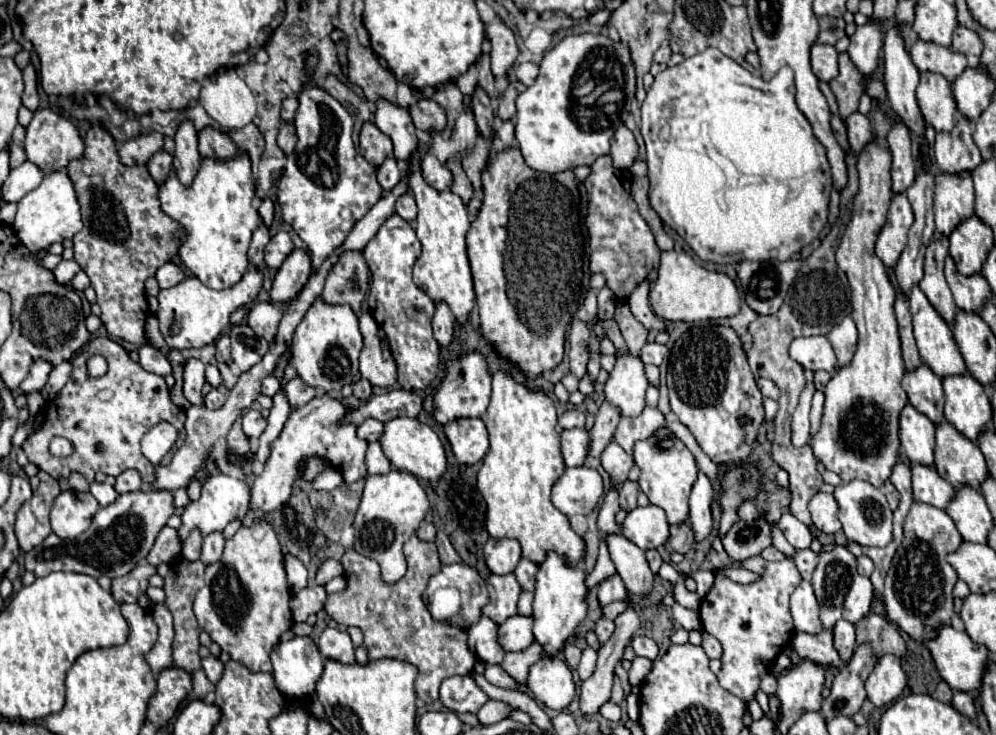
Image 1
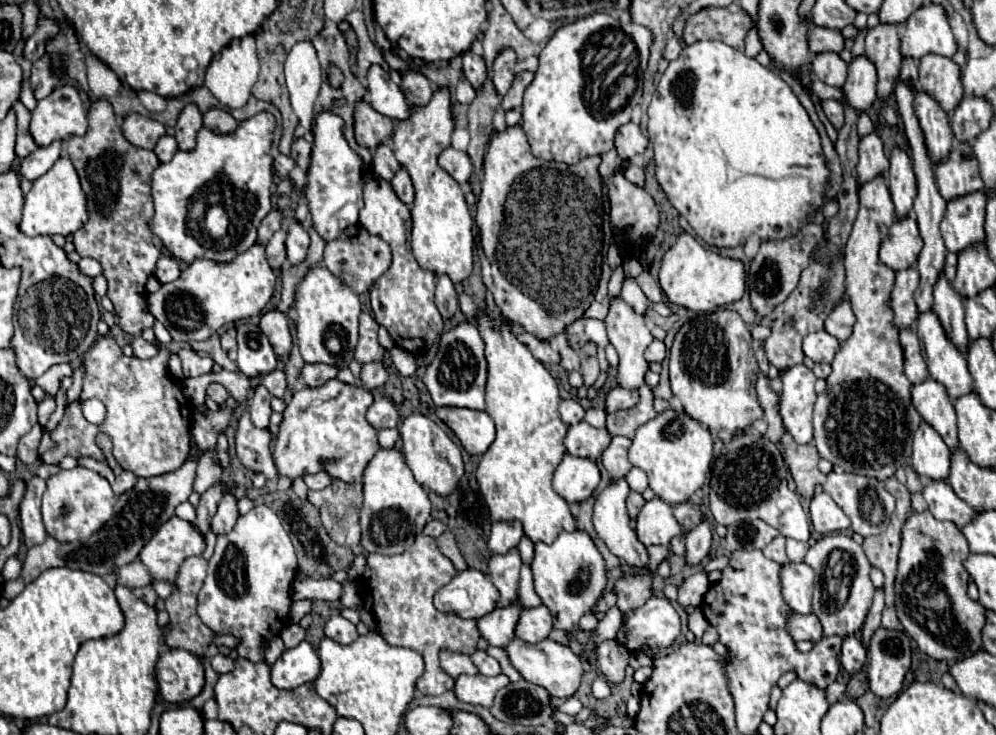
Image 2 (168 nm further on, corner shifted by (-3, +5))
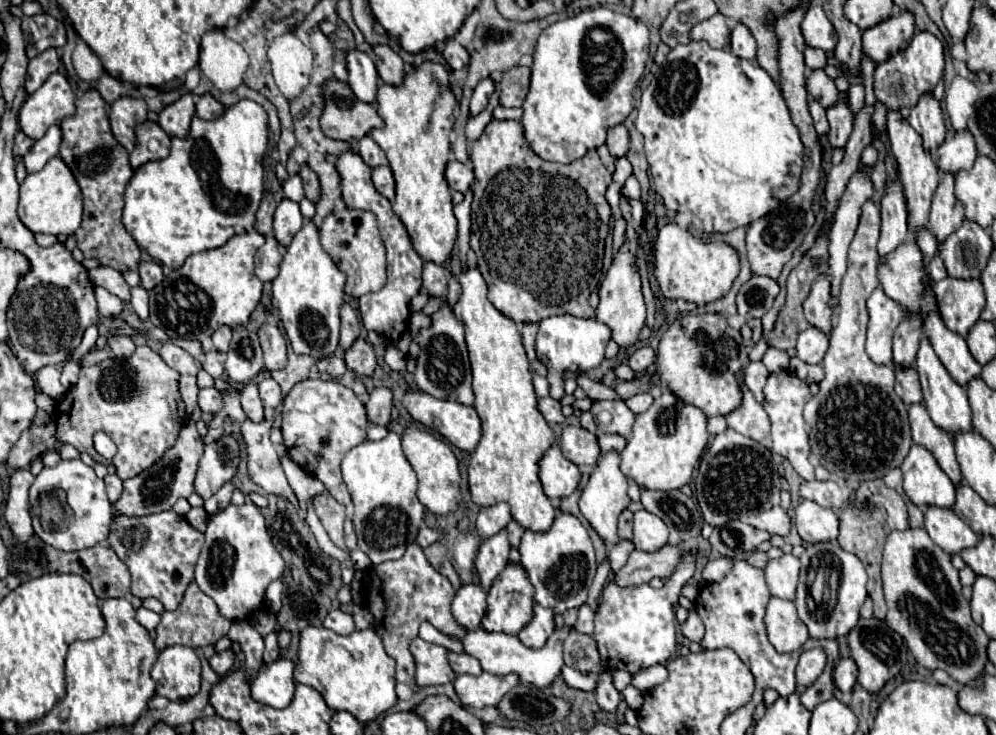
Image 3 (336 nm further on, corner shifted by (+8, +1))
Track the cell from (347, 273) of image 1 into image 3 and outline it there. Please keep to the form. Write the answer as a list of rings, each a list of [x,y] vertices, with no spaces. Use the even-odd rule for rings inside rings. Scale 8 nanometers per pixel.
[[[341,210],[333,212],[323,220],[323,226],[319,230],[321,246],[331,256],[335,266],[347,276],[345,294],[349,296],[363,296],[375,290],[381,290],[387,282],[385,274],[385,246],[375,222],[375,216],[371,212],[361,210]]]

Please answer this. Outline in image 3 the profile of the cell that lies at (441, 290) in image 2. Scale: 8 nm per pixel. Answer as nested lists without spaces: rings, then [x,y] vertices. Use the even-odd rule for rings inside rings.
[[[425,262],[423,266],[423,288],[429,296],[437,296],[441,292],[447,292],[447,278],[449,272],[445,266],[437,266],[433,262]]]

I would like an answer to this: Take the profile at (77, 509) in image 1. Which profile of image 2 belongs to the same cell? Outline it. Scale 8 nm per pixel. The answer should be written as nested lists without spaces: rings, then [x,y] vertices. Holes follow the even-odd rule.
[[[84,466],[60,470],[58,474],[48,478],[48,488],[42,498],[46,532],[58,542],[84,542],[112,518],[114,502],[116,494],[112,492],[108,480],[94,470],[88,470]]]

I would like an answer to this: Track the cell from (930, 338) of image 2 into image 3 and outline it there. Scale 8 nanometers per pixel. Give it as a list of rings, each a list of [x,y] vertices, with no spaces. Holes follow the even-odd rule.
[[[921,338],[921,342],[919,342],[915,368],[919,372],[919,380],[921,380],[921,388],[923,388],[923,402],[929,410],[931,420],[949,434],[953,434],[957,430],[971,430],[973,426],[971,426],[971,408],[969,408],[969,402],[967,402],[967,390],[951,378],[951,374],[941,364],[941,360],[933,352],[927,338]]]

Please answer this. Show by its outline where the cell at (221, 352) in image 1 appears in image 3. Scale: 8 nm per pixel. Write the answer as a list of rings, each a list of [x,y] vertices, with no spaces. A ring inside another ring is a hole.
[[[221,328],[213,334],[213,344],[219,352],[227,352],[227,346],[229,346],[229,328]]]

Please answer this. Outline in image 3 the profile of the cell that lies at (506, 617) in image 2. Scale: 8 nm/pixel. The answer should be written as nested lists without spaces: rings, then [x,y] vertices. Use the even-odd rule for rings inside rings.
[[[509,564],[489,590],[481,628],[487,632],[517,634],[531,620],[531,612],[533,594],[527,574],[521,564]]]

